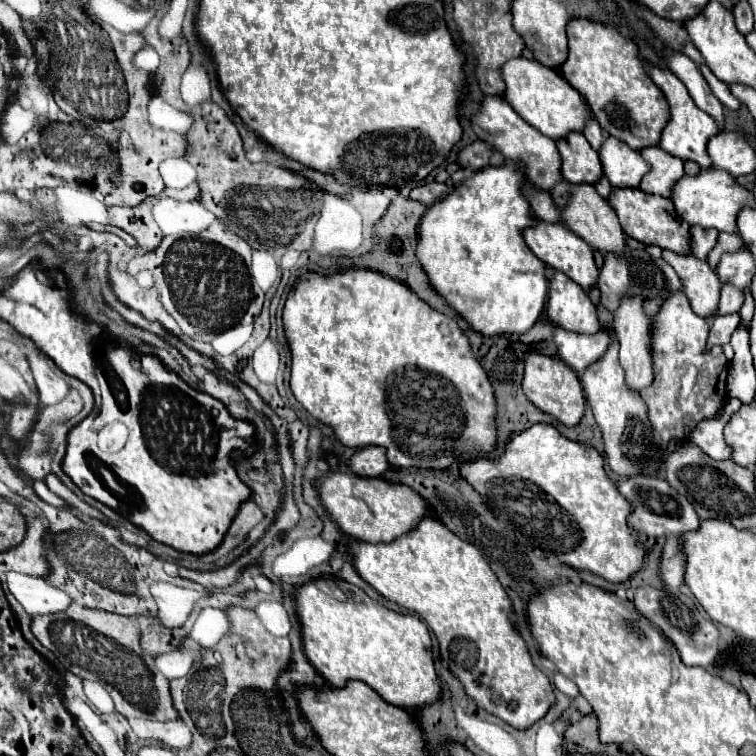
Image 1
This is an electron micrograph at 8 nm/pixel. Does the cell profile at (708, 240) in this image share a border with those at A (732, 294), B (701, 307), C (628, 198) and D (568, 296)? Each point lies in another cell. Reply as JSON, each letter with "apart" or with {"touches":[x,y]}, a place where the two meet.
{"A":"apart","B":{"touches":[698,258]},"C":{"touches":[690,240]},"D":"apart"}

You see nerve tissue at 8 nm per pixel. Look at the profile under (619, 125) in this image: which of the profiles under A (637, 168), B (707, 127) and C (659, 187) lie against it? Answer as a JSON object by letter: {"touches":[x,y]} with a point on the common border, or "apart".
{"A":{"touches":[625,143]},"B":{"touches":[665,98]},"C":{"touches":[649,146]}}

